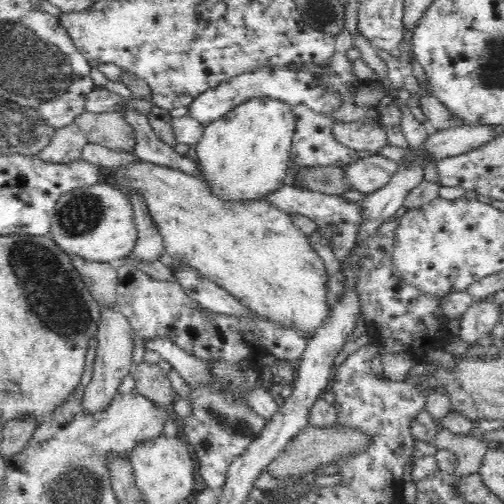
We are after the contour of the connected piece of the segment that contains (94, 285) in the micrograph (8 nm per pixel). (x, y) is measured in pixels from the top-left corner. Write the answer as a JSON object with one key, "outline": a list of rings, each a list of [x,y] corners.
{"outline":[[[70,255],[70,265],[77,270],[92,296],[99,302],[111,305],[117,291],[117,272],[106,262],[89,262],[77,255]]]}

